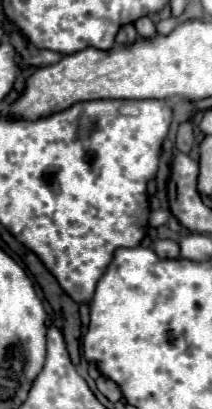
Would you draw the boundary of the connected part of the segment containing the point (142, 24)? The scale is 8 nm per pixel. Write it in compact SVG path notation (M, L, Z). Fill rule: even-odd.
M149 16L139 18L139 20L135 22L135 28L137 28L139 36L143 36L143 38L149 38L149 36L155 34L155 26L153 26L153 20L151 20Z

